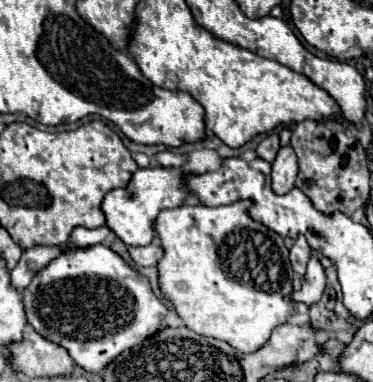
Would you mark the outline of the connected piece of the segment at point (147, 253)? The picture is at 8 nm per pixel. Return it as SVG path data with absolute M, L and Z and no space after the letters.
M155 238L151 244L147 246L141 246L141 248L129 248L129 254L133 258L133 262L137 266L155 266L159 262L159 258L163 256L163 250L161 250L161 244L159 240Z

